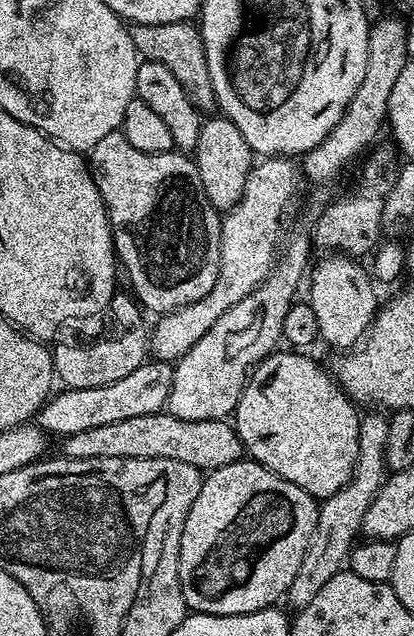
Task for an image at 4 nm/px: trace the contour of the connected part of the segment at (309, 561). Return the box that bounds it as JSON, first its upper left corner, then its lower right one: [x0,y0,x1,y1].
[286,412,390,611]

